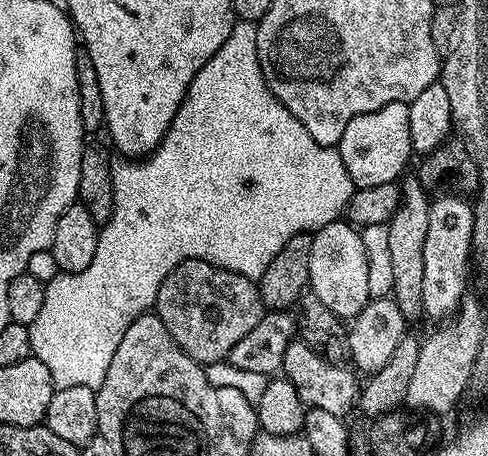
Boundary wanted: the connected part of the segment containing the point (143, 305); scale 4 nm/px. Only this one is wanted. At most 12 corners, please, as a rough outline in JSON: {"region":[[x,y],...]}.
{"region":[[236,20],[28,327],[95,389],[191,258],[259,280],[350,172]]}

